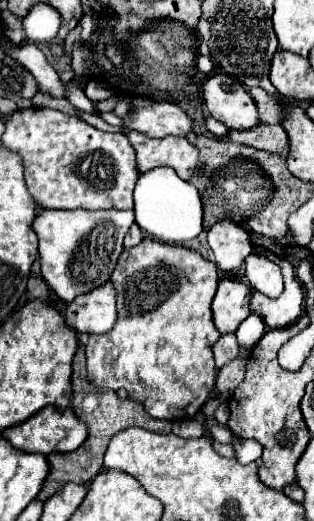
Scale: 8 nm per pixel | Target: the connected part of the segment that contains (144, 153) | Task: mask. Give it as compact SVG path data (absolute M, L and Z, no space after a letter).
M129 131L127 137L137 153L137 167L141 173L169 165L185 181L193 175L199 161L199 151L185 137L151 139L139 131Z

